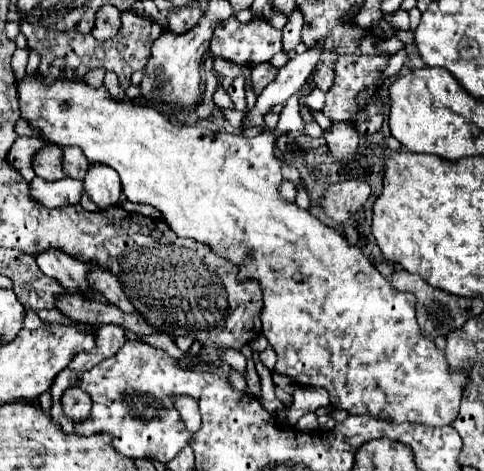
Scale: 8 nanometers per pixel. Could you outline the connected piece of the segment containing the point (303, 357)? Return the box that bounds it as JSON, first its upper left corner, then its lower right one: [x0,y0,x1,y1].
[17,76,465,426]

